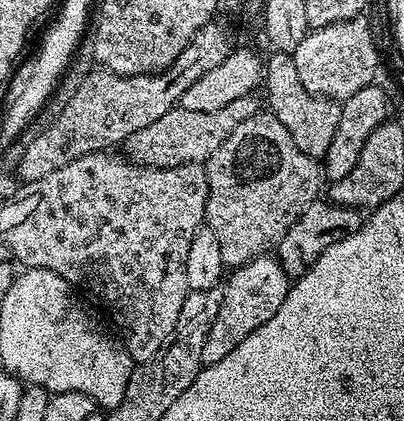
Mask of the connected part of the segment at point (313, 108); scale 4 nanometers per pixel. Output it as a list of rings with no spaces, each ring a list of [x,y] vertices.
[[[271,53],[268,56],[265,59],[265,88],[267,87],[267,103],[271,106],[268,107],[270,114],[281,121],[285,129],[289,129],[293,145],[297,145],[301,153],[305,153],[310,159],[322,161],[325,153],[329,153],[333,133],[337,133],[337,121],[341,121],[340,104],[334,99],[309,93],[309,89],[301,85],[301,77],[297,77],[297,65],[290,54]]]

